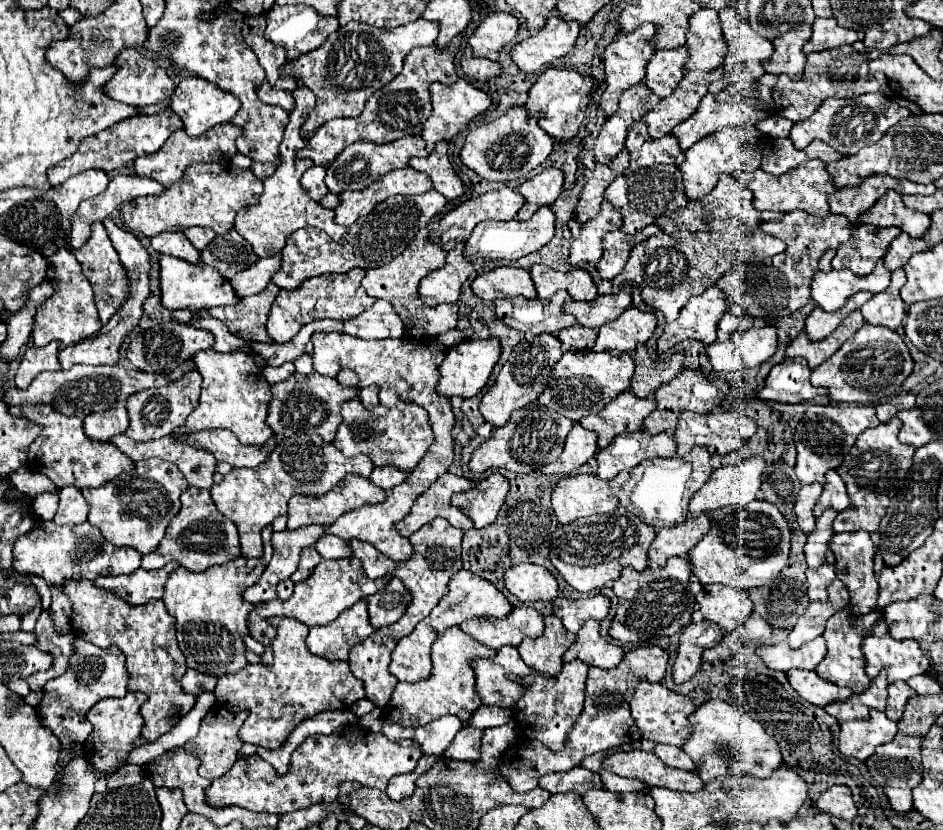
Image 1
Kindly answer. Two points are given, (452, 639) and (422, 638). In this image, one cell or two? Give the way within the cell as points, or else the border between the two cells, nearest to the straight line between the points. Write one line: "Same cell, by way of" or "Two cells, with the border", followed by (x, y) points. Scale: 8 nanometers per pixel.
Two cells, with the border (399, 682), (415, 683), (428, 679), (433, 671), (432, 645), (450, 627), (460, 626)

